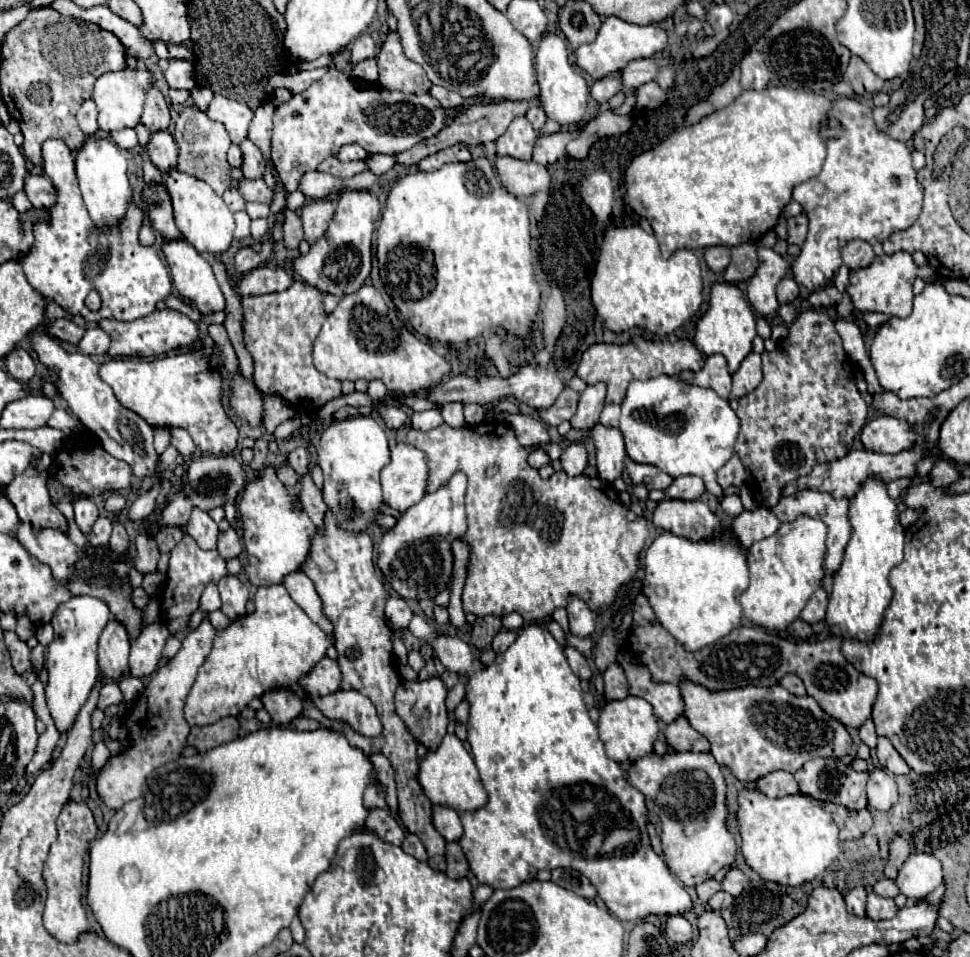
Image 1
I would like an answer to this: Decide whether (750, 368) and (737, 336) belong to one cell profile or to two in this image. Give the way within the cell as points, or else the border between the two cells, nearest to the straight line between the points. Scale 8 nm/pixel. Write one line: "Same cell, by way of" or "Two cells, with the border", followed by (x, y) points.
Two cells, with the border (732, 375), (740, 367), (742, 360), (744, 360), (744, 358), (746, 358), (746, 356), (752, 351)

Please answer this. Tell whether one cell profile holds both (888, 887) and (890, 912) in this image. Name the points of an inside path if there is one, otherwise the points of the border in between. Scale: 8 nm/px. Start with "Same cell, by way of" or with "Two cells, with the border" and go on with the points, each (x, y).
Two cells, with the border (870, 890), (873, 891), (873, 893), (876, 893), (878, 896), (881, 896), (882, 898), (894, 899)

